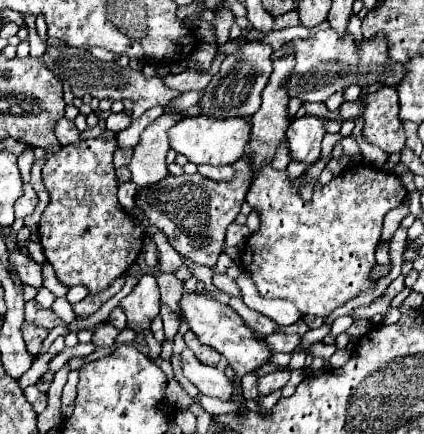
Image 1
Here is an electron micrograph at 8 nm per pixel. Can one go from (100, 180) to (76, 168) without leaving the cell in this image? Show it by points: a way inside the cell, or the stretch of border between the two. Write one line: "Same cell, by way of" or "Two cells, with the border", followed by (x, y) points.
Same cell, by way of (87, 174)

